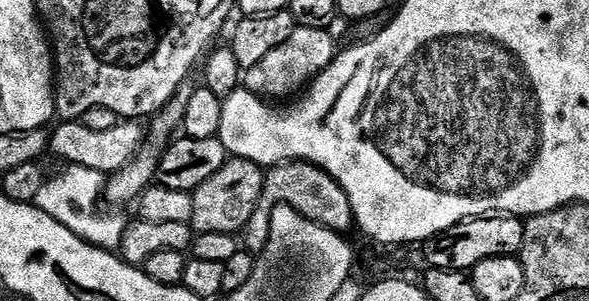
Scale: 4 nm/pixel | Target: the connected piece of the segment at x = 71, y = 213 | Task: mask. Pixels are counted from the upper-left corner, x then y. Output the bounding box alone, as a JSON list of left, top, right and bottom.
[35,165,127,251]

